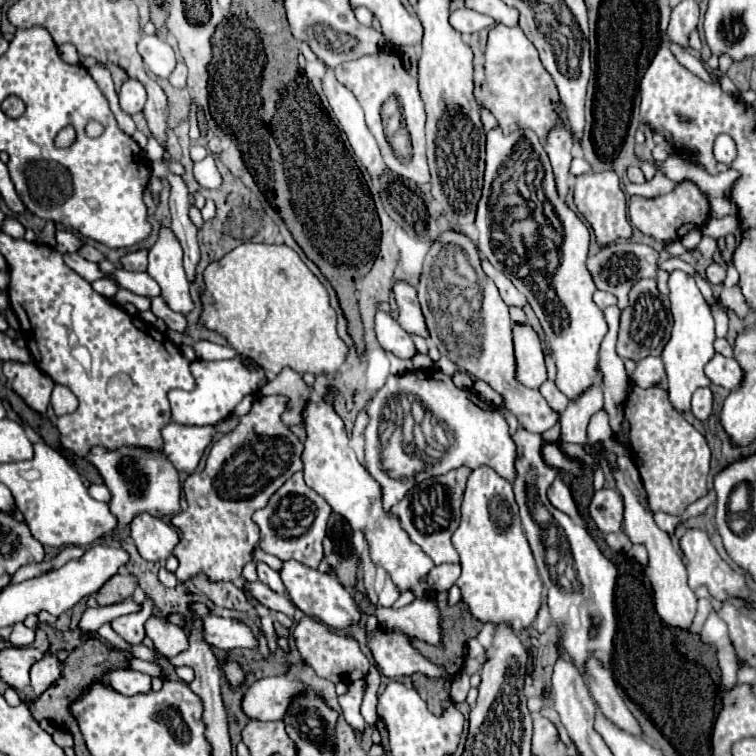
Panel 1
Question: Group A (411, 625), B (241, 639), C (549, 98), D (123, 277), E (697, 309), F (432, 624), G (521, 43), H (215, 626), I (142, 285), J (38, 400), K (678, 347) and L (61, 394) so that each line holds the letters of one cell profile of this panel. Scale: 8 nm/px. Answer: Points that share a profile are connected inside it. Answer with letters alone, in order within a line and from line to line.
A F
B H
C G
D I
E K
J
L

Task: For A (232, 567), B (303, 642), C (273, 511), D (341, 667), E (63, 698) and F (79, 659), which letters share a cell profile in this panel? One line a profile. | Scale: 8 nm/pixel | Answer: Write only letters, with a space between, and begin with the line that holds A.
A
B D
C
E F

